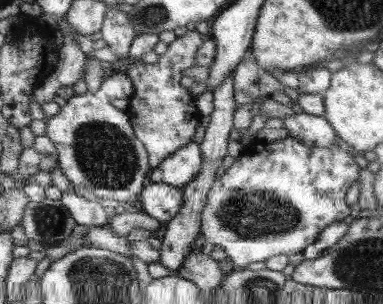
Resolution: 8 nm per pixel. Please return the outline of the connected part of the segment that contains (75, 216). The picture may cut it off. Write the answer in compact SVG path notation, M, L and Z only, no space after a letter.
M78 191L73 193L61 192L59 202L71 215L74 223L88 227L105 227L110 223L110 217L98 202L86 200Z

